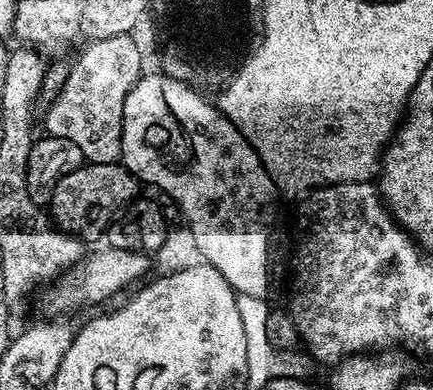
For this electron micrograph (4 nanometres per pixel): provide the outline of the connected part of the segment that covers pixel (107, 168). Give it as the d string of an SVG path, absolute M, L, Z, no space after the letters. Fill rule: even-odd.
M92 162L81 165L73 172L69 172L69 176L65 176L55 186L49 203L50 217L54 225L65 234L80 240L102 239L116 215L136 197L135 186L137 187L135 175L119 162L109 164Z

